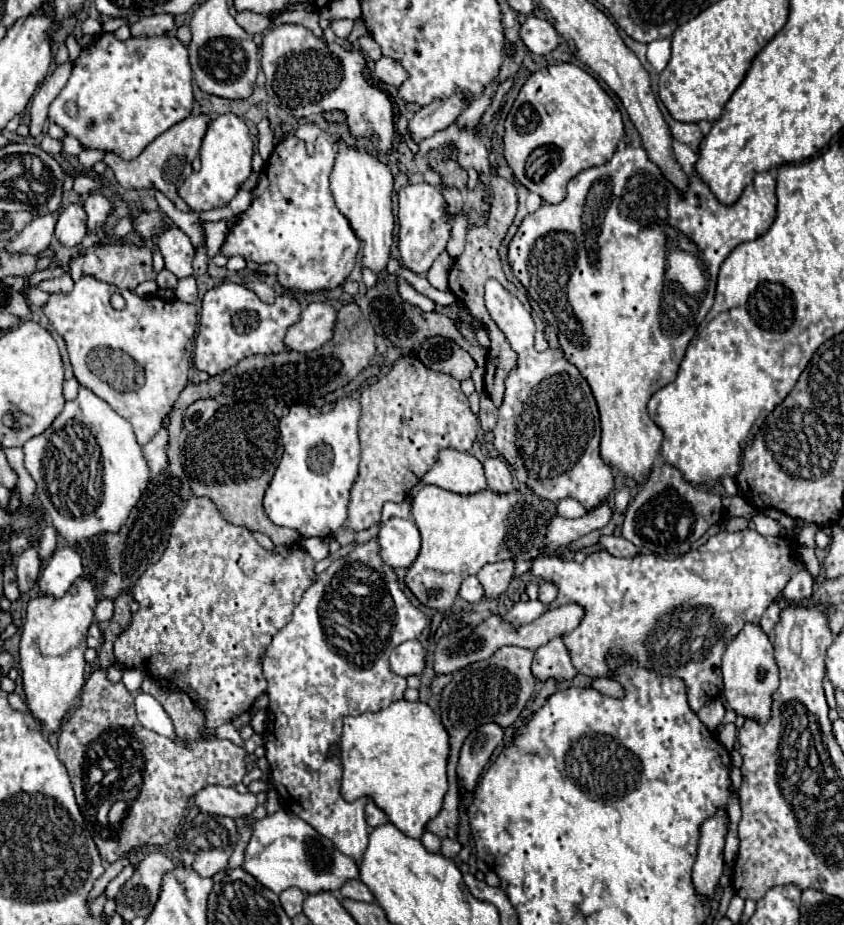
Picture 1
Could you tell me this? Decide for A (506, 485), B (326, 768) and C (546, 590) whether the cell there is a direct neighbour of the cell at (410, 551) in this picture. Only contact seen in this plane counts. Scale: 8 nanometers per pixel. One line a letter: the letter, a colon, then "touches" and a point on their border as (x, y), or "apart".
A: apart
B: touches (381, 556)
C: apart

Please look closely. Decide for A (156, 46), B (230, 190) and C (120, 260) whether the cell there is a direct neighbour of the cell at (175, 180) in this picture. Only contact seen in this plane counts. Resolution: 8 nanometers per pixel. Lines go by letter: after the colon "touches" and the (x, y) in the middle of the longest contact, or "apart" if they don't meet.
A: touches (150, 142)
B: touches (204, 136)
C: apart

